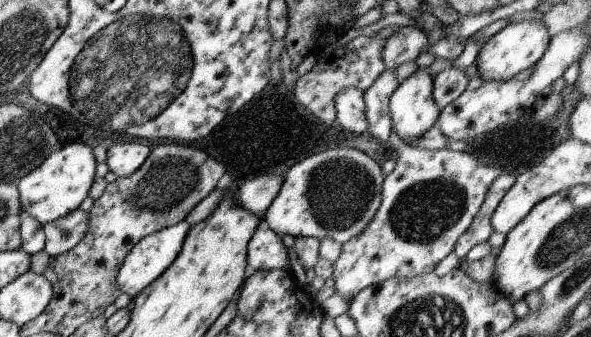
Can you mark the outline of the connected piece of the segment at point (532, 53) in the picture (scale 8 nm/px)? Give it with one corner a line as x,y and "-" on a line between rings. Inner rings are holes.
521,21
521,23
510,22
501,31
489,37
487,42
479,50
475,63
477,72
483,80
501,82
512,79
520,71
533,68
533,65
543,56
550,41
549,33
543,22

